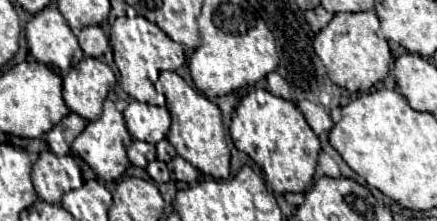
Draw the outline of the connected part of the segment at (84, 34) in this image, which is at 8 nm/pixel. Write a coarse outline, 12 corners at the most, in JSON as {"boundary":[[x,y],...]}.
{"boundary":[[100,26],[78,32],[84,56],[100,58],[110,42]]}

